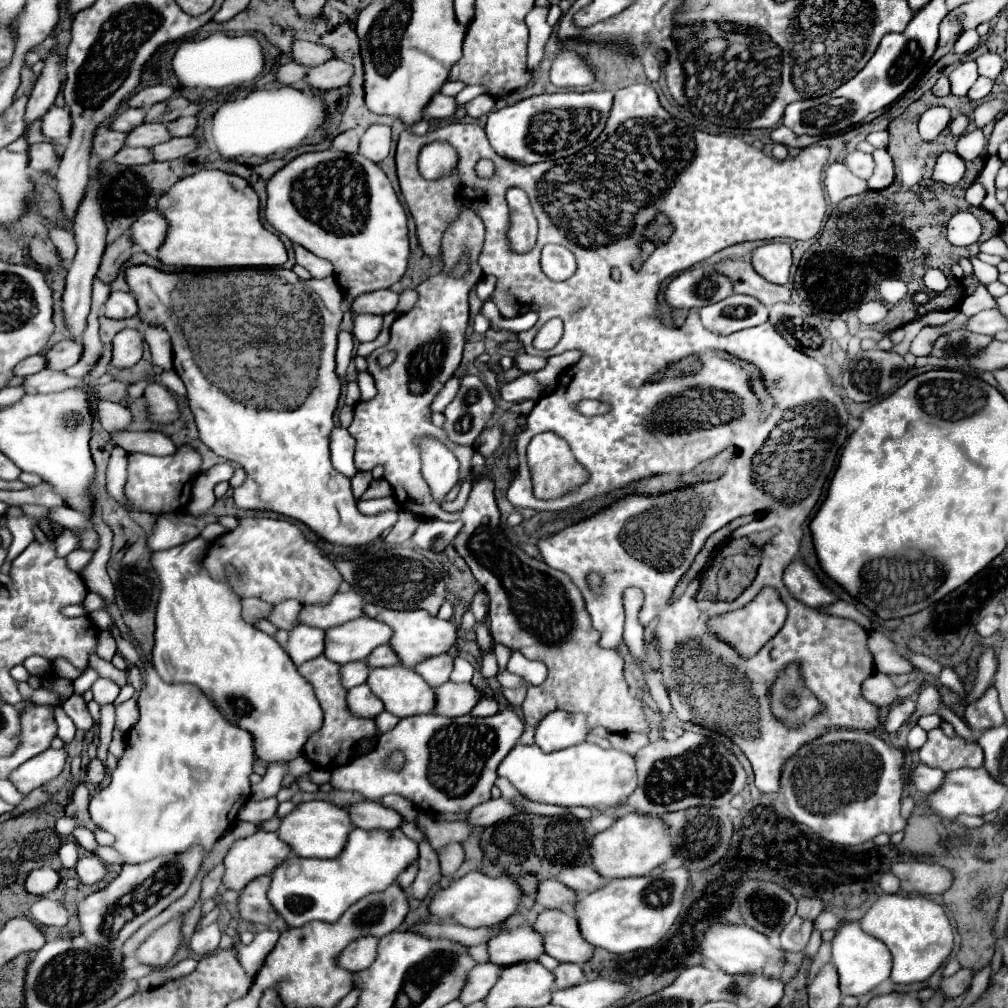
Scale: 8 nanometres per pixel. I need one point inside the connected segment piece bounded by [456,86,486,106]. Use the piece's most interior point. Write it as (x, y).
(469, 93)

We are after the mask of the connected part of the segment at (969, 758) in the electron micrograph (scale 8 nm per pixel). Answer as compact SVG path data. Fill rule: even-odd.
M934 728L928 732L926 744L918 750L918 758L922 764L940 768L944 772L958 768L980 768L984 764L982 748L966 740L948 738L942 728Z

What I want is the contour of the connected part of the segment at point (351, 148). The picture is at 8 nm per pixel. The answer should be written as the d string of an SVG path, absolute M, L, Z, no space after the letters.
M348 130L348 132L342 132L338 134L334 140L332 140L332 148L340 150L340 152L358 152L358 132L356 130Z

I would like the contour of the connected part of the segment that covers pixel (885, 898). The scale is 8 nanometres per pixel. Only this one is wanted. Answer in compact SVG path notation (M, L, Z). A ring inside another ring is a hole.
M880 894L878 900L860 920L864 932L880 938L894 956L892 982L912 984L928 980L948 958L954 942L950 920L944 908L922 896L902 896L902 894Z

